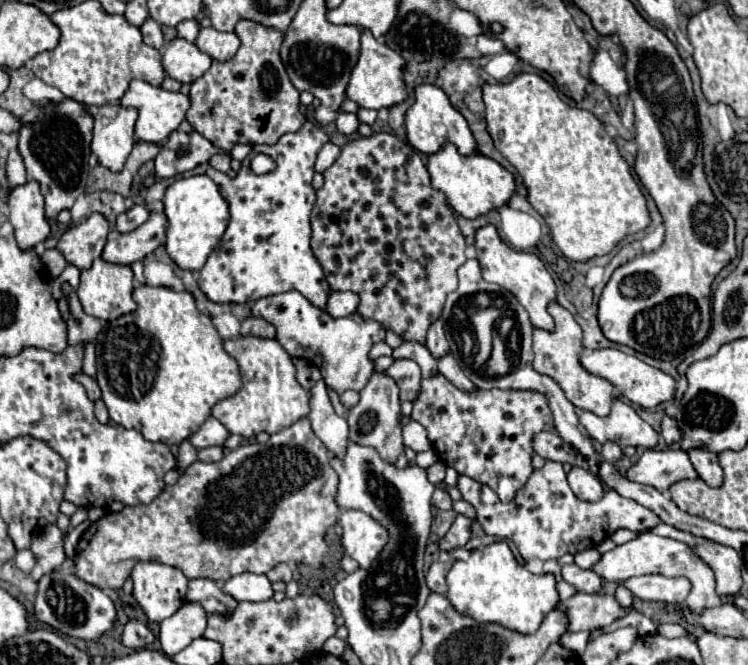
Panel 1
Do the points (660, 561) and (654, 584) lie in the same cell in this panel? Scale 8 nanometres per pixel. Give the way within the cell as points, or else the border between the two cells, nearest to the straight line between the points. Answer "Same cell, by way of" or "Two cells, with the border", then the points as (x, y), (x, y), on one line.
Two cells, with the border (622, 584), (622, 582), (631, 577), (641, 575), (683, 576), (689, 579), (692, 585), (686, 602)

